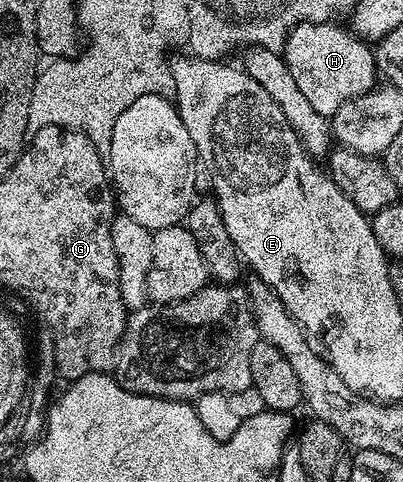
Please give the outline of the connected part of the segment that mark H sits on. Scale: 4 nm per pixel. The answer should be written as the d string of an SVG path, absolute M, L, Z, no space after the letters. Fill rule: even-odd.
M331 21L301 22L289 31L283 48L285 64L303 97L317 113L326 117L333 116L345 101L372 91L377 83L375 77L379 75L372 46L350 30L335 24Z

